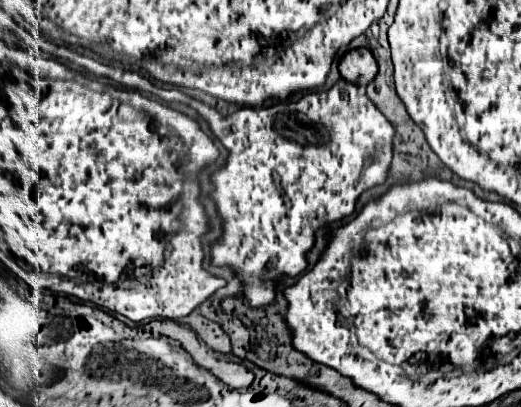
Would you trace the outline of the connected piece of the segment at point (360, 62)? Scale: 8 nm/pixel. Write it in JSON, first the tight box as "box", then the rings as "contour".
{"box":[338,47,378,87],"contour":[[[360,47],[360,49],[348,51],[342,57],[338,71],[346,81],[366,87],[374,79],[374,75],[378,73],[378,65],[374,63],[374,57],[370,55],[370,51],[366,47]]]}

